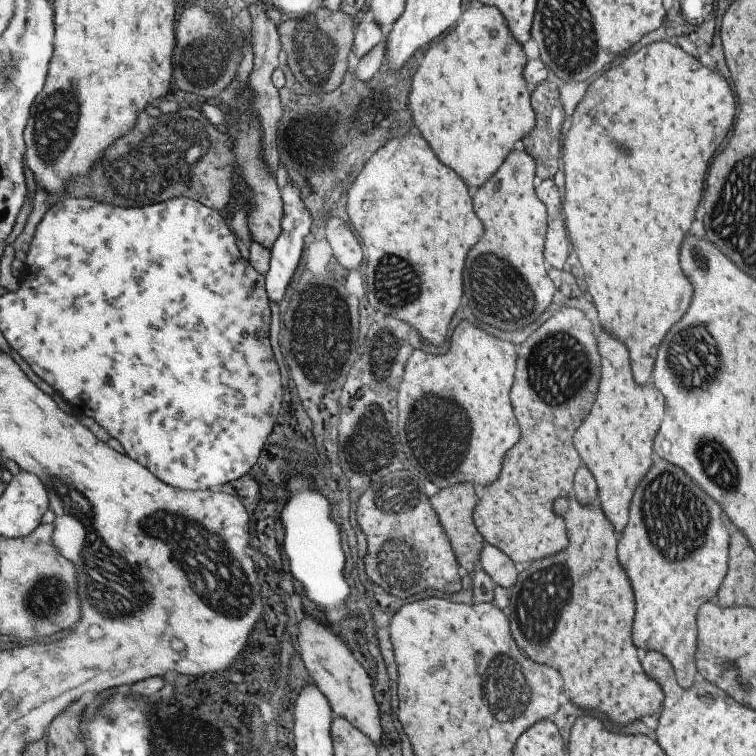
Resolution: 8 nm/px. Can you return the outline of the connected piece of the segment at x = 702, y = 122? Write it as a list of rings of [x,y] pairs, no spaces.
[[[651,42],[643,48],[639,48],[635,54],[629,54],[627,58],[621,58],[619,64],[611,66],[607,74],[603,72],[605,78],[597,76],[585,90],[585,96],[581,102],[575,106],[569,130],[565,132],[563,146],[561,146],[561,160],[563,160],[563,174],[565,174],[565,192],[563,192],[563,216],[567,222],[567,236],[571,240],[571,246],[575,250],[575,256],[583,268],[583,282],[585,290],[589,292],[593,306],[597,310],[599,324],[613,336],[617,336],[627,352],[629,352],[629,364],[633,372],[633,380],[637,384],[645,384],[651,376],[651,364],[655,358],[655,350],[665,336],[665,332],[683,316],[687,310],[689,298],[691,298],[691,286],[683,272],[679,270],[677,262],[677,250],[681,244],[681,236],[689,230],[689,224],[693,220],[695,206],[701,198],[701,188],[703,188],[703,174],[707,170],[707,162],[711,160],[715,148],[723,140],[723,136],[729,132],[733,114],[735,114],[735,100],[729,90],[729,84],[725,78],[721,78],[717,72],[711,72],[709,68],[701,66],[695,56],[687,56],[679,46],[673,46],[669,42]]]

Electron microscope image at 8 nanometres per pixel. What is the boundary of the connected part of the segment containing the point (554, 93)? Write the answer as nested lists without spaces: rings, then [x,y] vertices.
[[[545,80],[535,85],[535,90],[530,94],[530,105],[535,114],[535,126],[529,134],[521,139],[523,151],[535,162],[534,176],[541,180],[551,178],[557,170],[557,154],[559,154],[559,128],[563,123],[563,108],[559,100],[559,88],[550,80]]]

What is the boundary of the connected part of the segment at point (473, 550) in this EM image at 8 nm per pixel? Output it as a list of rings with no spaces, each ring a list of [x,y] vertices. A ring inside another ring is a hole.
[[[455,484],[451,488],[440,488],[439,492],[428,499],[431,508],[437,515],[439,524],[447,535],[459,568],[462,572],[472,575],[473,566],[479,560],[479,553],[483,548],[482,536],[477,532],[472,521],[473,508],[477,504],[477,498],[473,493],[473,484]]]

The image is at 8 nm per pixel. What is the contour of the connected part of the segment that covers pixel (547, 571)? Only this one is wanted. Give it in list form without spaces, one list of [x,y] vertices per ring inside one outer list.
[[[575,498],[553,500],[553,512],[563,519],[567,532],[567,548],[559,554],[545,556],[524,565],[510,586],[508,598],[510,610],[508,625],[515,644],[533,660],[559,670],[563,678],[565,696],[581,708],[599,710],[607,719],[619,726],[641,718],[643,714],[659,712],[663,691],[655,680],[643,674],[637,652],[631,644],[631,620],[633,620],[633,594],[615,558],[614,528],[601,512],[600,507],[581,506]]]

